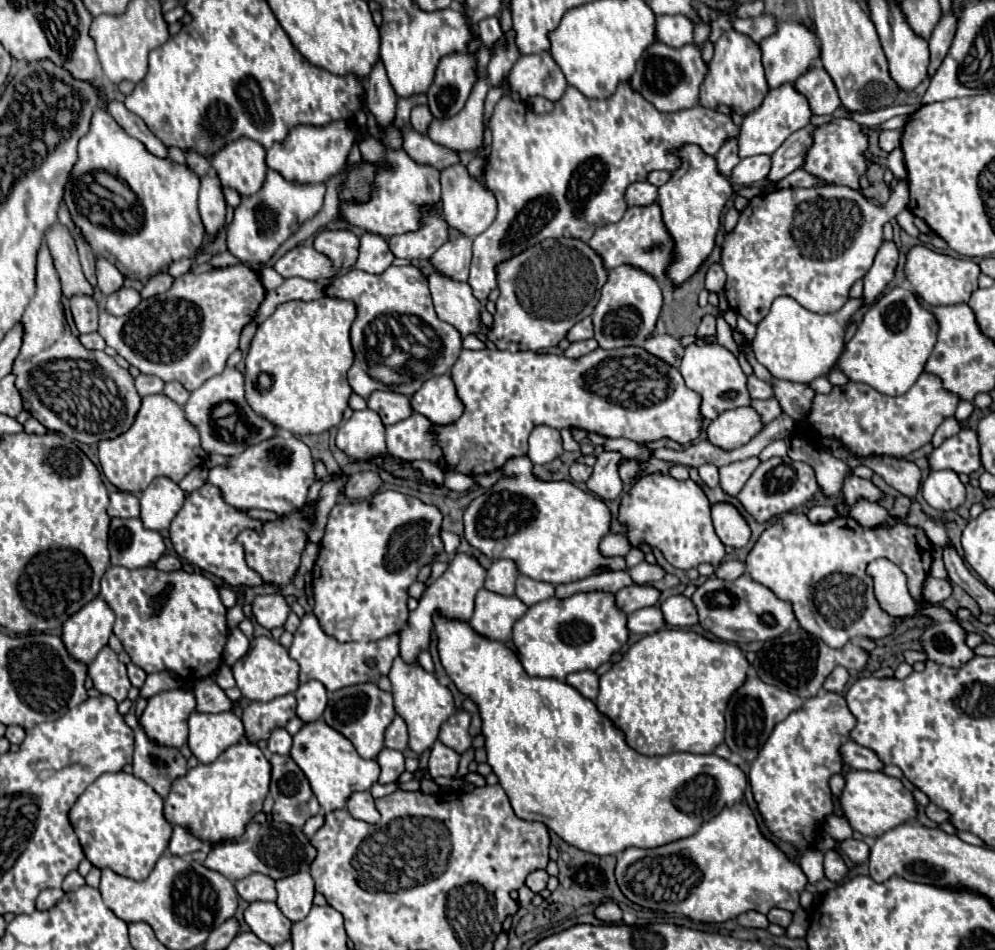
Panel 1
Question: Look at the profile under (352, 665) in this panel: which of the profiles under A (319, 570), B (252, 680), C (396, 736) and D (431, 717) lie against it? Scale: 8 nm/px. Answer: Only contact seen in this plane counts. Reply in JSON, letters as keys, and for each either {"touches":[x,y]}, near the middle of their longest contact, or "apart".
{"A":{"touches":[347,641]},"B":{"touches":[297,665]},"C":"apart","D":{"touches":[392,663]}}

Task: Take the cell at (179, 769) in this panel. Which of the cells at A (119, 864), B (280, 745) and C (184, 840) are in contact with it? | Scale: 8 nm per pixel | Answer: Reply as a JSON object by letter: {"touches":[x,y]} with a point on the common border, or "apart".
{"A":{"touches":[147,784]},"B":"apart","C":"apart"}

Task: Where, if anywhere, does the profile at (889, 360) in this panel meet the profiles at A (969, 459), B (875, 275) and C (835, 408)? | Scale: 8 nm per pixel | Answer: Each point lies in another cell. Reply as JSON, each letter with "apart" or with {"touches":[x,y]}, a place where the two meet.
{"A":"apart","B":{"touches":[877,298]},"C":{"touches":[883,392]}}

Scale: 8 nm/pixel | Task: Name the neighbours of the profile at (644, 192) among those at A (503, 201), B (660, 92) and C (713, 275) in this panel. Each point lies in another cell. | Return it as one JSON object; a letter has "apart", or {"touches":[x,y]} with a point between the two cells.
{"A":{"touches":[628,186]},"B":"apart","C":"apart"}

